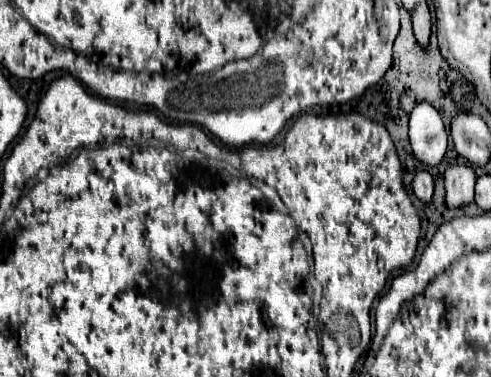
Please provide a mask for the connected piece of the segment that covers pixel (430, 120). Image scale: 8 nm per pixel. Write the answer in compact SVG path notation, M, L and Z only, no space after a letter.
M421 102L409 114L409 140L413 154L427 166L437 166L447 152L447 132L441 114L429 102Z

